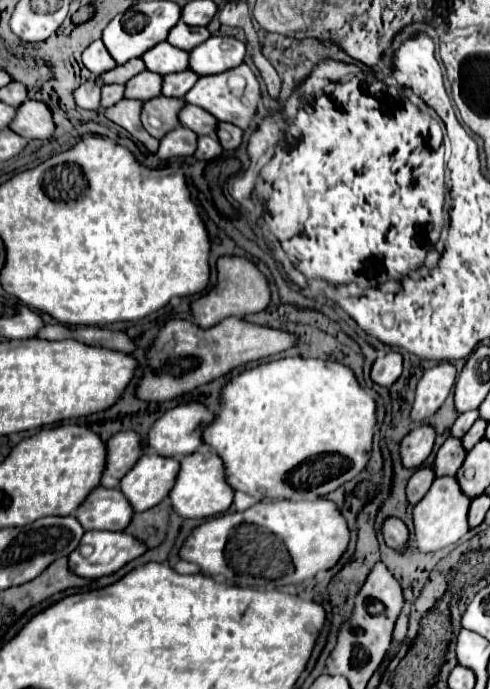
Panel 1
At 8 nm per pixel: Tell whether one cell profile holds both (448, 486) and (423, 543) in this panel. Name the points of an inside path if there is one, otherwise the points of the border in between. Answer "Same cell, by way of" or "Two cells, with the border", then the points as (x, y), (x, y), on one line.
Same cell, by way of (444, 514)

